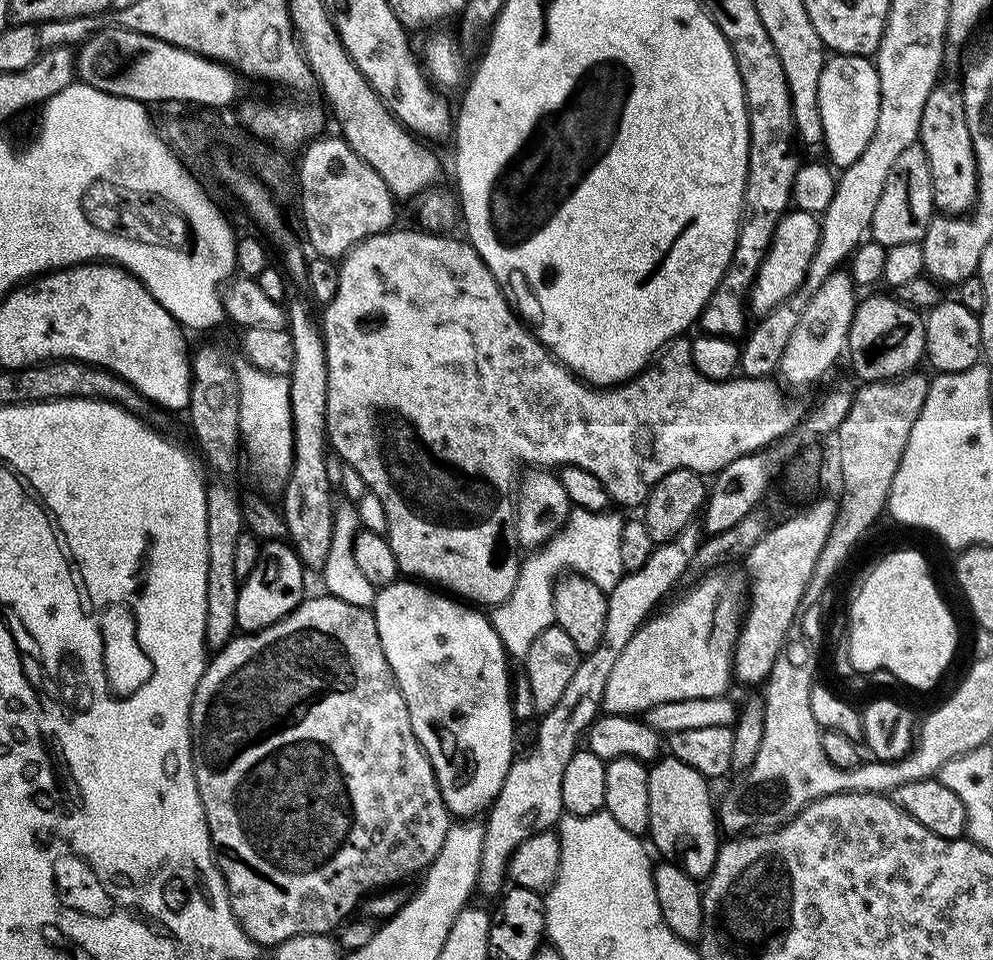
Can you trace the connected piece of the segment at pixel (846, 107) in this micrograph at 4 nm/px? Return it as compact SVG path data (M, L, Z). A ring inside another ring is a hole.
M832 54L825 59L822 78L818 78L818 106L822 114L823 147L828 148L827 159L837 169L850 167L858 154L866 150L866 142L874 138L879 105L880 83L875 63L869 57Z

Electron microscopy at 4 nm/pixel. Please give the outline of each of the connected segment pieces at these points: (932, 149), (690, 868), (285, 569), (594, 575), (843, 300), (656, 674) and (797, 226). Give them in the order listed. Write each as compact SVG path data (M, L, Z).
M937 83L936 88L930 90L930 98L926 98L918 143L926 150L926 162L930 162L930 190L935 211L946 216L963 216L972 211L976 202L976 159L970 142L970 126L966 126L961 89L944 83Z
M660 758L649 767L648 785L650 826L647 835L652 836L651 847L656 847L667 863L679 864L682 870L686 870L686 874L690 874L698 882L711 876L722 836L718 831L718 812L714 807L714 796L712 800L708 793L709 781L702 774L698 774L698 770L690 770L686 762Z
M284 540L267 541L258 554L258 562L254 562L254 570L243 577L238 594L237 629L241 633L257 632L278 622L283 616L290 615L301 600L305 599L304 576L306 577L304 563L291 544Z
M573 507L568 513L568 521L560 529L558 535L552 537L547 545L533 551L532 556L523 561L520 573L514 582L514 590L510 598L495 605L491 609L490 619L494 626L494 634L502 642L504 651L513 661L522 662L527 658L530 646L534 646L534 638L542 634L542 630L553 627L556 615L552 605L554 581L565 573L585 576L594 586L606 593L612 592L614 586L624 577L622 566L622 526L625 517L613 510L591 512Z
M837 270L830 274L830 278L826 278L826 282L810 298L806 310L798 318L798 326L794 326L794 334L790 334L790 342L786 342L786 350L780 359L778 376L785 385L793 384L794 387L800 388L803 384L812 384L831 370L832 363L840 355L845 355L848 331L858 303L856 293L858 288L849 273Z
M717 570L702 580L697 580L685 596L680 596L676 604L668 609L657 611L644 621L643 626L630 638L626 650L618 657L614 670L610 673L610 682L606 682L604 691L605 713L629 716L643 714L649 708L662 702L682 702L686 698L714 698L725 695L728 687L734 684L734 653L736 637L740 635L742 623L742 604L736 599L743 597L746 588L732 570Z
M789 210L776 224L772 244L764 255L762 266L752 281L750 293L750 312L756 318L763 318L773 312L779 304L787 304L788 299L804 285L806 274L810 270L810 262L814 258L814 250L818 250L820 241L820 220L814 214Z

